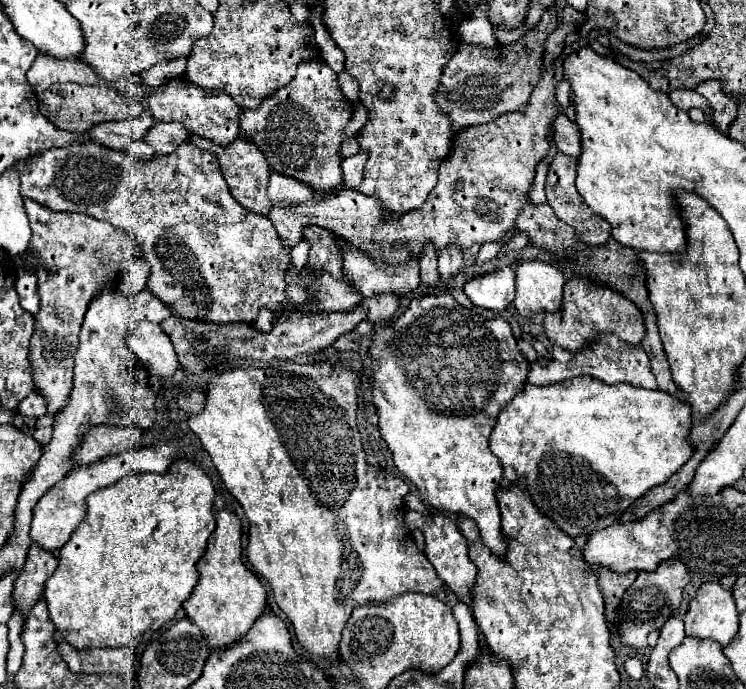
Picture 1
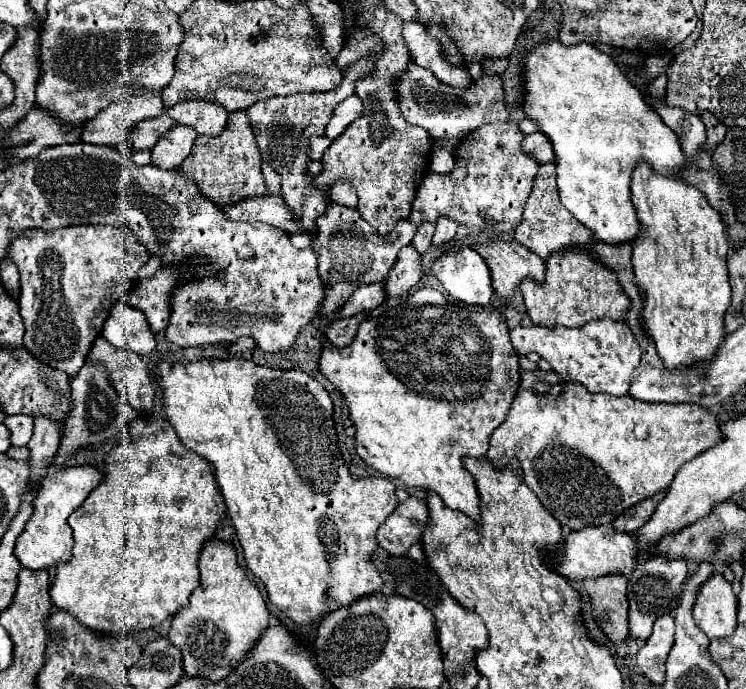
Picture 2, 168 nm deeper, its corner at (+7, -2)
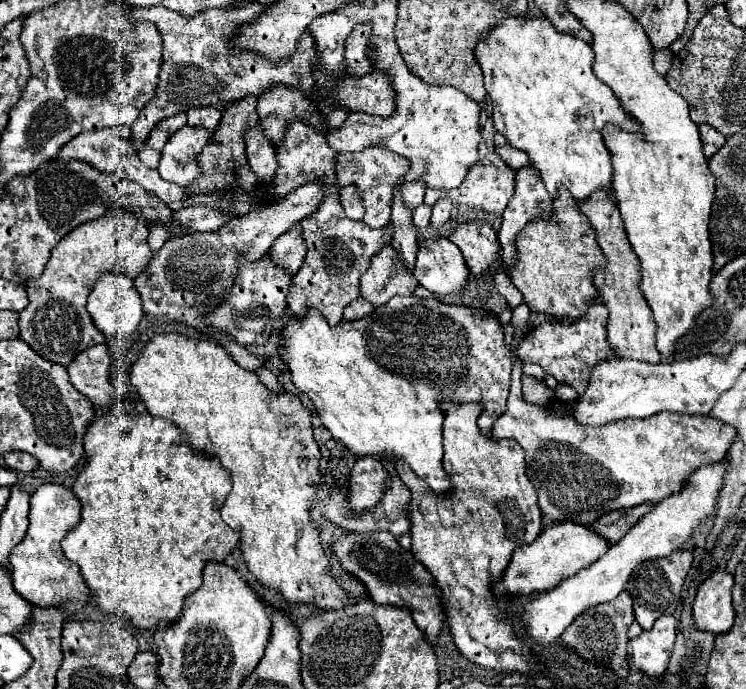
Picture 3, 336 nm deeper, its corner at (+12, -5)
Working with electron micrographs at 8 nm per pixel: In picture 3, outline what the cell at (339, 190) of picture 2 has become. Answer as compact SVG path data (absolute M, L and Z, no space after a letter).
M342 188L342 190L340 190L340 204L342 204L342 208L344 208L344 212L346 212L348 218L352 218L352 220L362 220L364 208L360 206L360 198L358 198L356 190L352 190L352 188Z

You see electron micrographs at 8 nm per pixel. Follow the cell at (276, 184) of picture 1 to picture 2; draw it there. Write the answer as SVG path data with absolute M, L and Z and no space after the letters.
M263 163L261 171L263 171L265 183L267 183L267 191L273 195L279 195L281 193L281 177L275 173L275 169L269 167L269 163Z

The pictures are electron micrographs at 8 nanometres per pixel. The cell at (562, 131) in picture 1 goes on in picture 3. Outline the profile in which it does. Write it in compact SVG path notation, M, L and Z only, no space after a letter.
M502 146L502 148L496 148L496 152L498 152L498 154L502 156L502 160L504 160L508 166L512 166L514 170L530 164L530 156L528 156L524 150L518 150L518 148L512 148L512 146Z

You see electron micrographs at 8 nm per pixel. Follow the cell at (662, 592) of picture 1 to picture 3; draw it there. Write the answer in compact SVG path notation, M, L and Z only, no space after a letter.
M674 550L670 556L648 560L632 572L632 576L626 584L626 592L632 598L634 616L636 616L636 622L642 626L642 630L652 630L652 624L662 614L676 614L680 610L682 586L684 586L684 580L686 580L690 568L692 568L692 554L684 552L684 550Z

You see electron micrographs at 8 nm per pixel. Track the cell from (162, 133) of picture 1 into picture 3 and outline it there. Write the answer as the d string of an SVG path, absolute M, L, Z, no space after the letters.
M184 126L184 128L176 130L168 138L168 142L162 150L160 164L158 164L160 176L164 180L176 182L180 186L186 186L188 182L192 182L196 178L196 174L200 174L200 170L196 166L196 154L200 154L200 150L208 142L208 138L212 138L212 132L204 130L204 128Z

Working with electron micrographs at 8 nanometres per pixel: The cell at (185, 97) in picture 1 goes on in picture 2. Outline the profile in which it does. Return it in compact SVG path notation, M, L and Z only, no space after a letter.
M183 101L165 111L179 125L191 125L199 135L219 135L225 129L229 113L219 103Z

